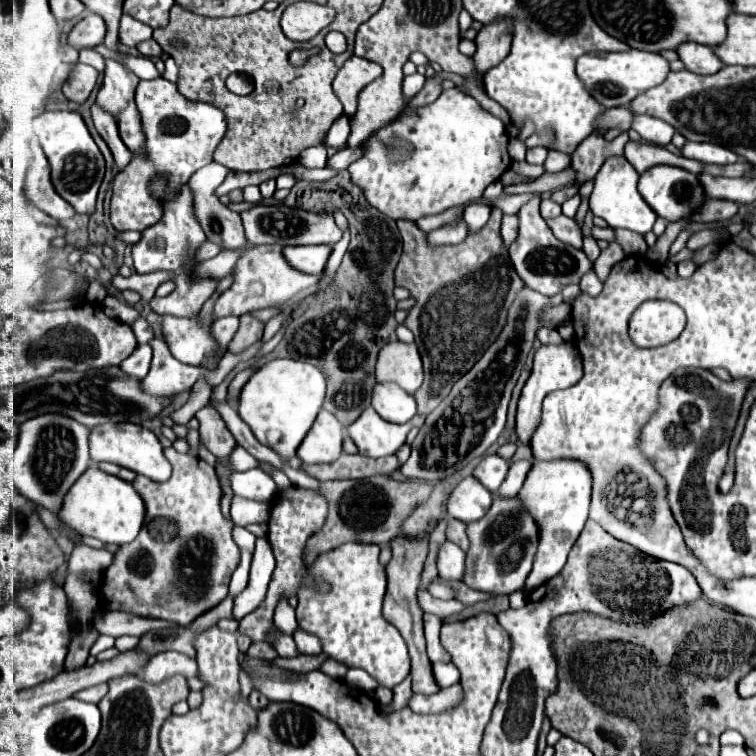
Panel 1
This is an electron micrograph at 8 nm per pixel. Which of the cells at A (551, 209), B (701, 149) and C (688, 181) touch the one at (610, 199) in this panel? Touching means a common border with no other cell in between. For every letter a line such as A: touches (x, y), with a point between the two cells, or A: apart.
A: apart
B: apart
C: touches (643, 197)

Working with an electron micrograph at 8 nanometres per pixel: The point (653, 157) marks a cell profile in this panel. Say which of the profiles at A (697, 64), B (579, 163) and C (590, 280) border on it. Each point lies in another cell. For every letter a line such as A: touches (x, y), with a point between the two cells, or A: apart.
A: apart
B: touches (623, 147)
C: apart

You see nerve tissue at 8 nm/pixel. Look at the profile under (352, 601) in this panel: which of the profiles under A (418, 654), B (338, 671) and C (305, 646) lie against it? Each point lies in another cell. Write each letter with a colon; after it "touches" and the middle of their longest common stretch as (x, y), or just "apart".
A: touches (393, 625)
B: touches (340, 661)
C: touches (312, 635)

